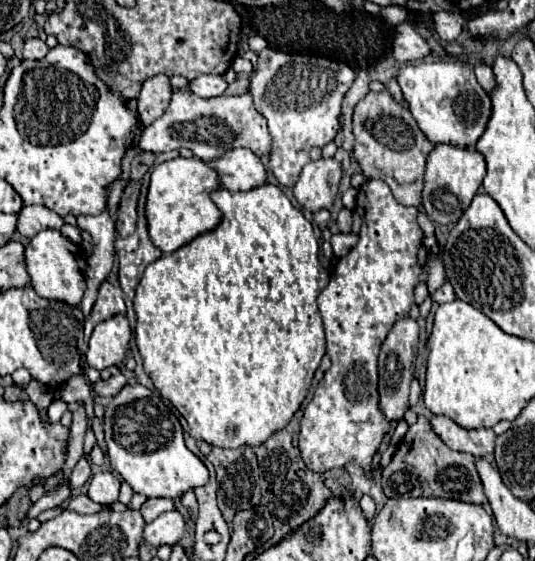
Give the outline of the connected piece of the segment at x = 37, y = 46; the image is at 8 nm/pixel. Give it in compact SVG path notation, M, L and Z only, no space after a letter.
M29 38L29 40L25 40L23 58L39 60L39 58L43 58L47 52L49 52L49 48L47 48L47 44L45 44L41 38Z

